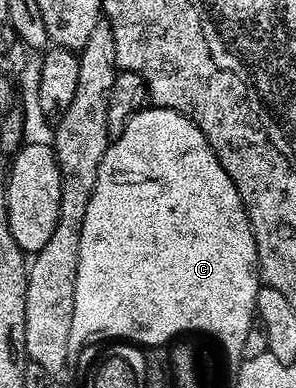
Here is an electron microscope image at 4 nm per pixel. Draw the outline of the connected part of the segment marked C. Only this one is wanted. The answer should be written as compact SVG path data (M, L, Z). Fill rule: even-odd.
M147 107L140 110L132 115L121 135L113 138L106 146L106 154L96 175L92 199L88 199L88 211L84 215L84 227L80 231L80 263L76 271L76 295L72 307L72 332L68 334L67 362L77 362L78 355L82 352L82 341L90 337L90 333L116 333L119 338L123 333L130 333L130 337L142 337L142 341L162 341L162 337L170 337L173 329L190 329L190 325L198 325L198 331L204 331L213 340L223 344L229 350L230 360L241 365L244 360L244 339L248 335L248 327L256 320L254 304L260 288L257 259L250 217L246 214L238 189L224 171L208 139L204 139L200 127L171 109Z

